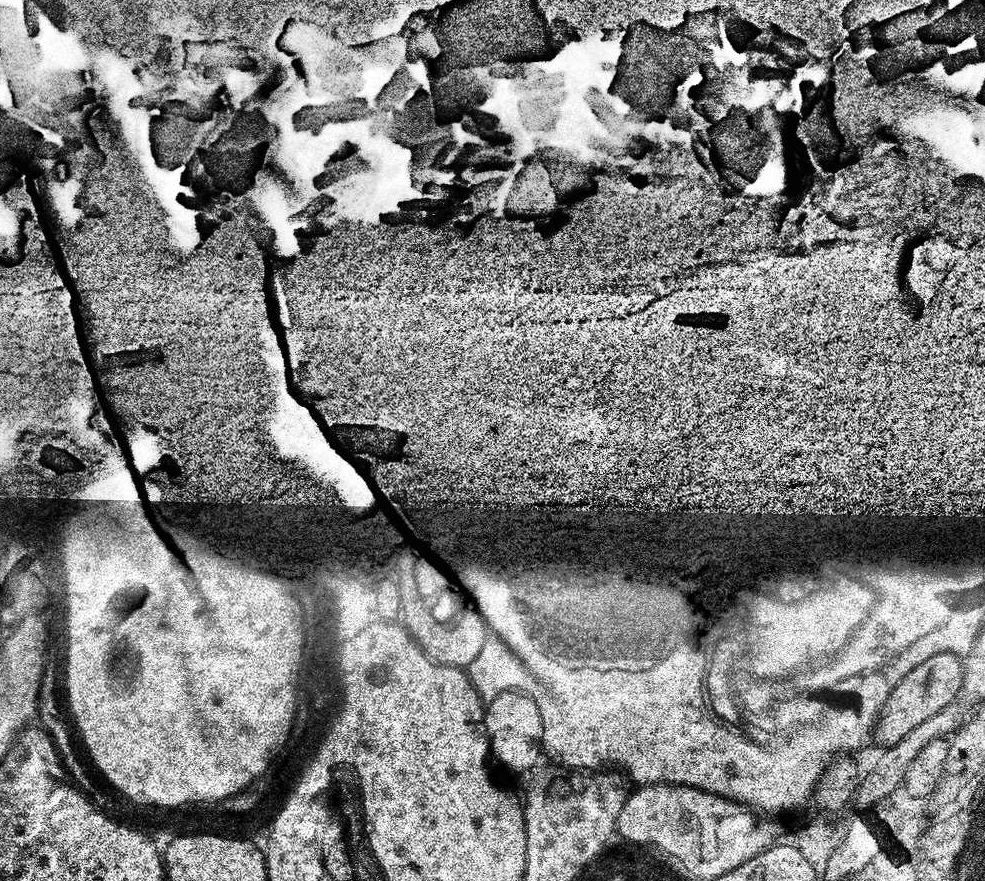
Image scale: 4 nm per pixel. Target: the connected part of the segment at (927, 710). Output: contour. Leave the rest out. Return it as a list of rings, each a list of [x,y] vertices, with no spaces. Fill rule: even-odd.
[[[943,662],[918,666],[918,670],[910,670],[906,678],[902,678],[890,692],[876,719],[874,740],[884,748],[902,742],[906,734],[911,734],[922,722],[931,716],[942,714],[953,707],[952,699],[958,696],[958,676],[953,665]],[[954,672],[954,673],[952,673]]]

